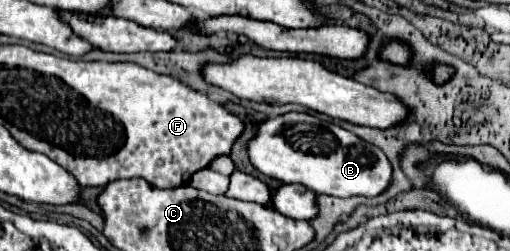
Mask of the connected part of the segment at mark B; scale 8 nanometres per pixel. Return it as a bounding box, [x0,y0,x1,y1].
[248,111,392,197]

